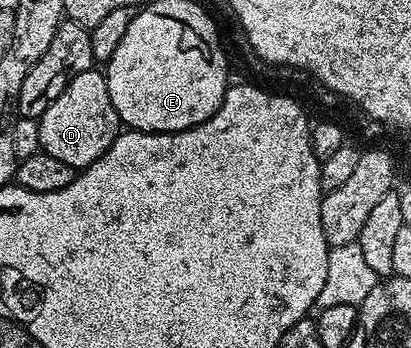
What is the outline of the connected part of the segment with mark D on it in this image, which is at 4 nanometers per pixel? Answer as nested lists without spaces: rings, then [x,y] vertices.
[[[98,70],[76,74],[76,78],[72,78],[72,82],[68,82],[68,86],[64,86],[61,94],[51,102],[48,110],[44,110],[38,120],[38,129],[41,151],[52,154],[52,158],[60,158],[60,162],[68,162],[68,166],[76,170],[96,162],[96,158],[103,156],[120,135],[120,121],[108,94],[105,75]]]

